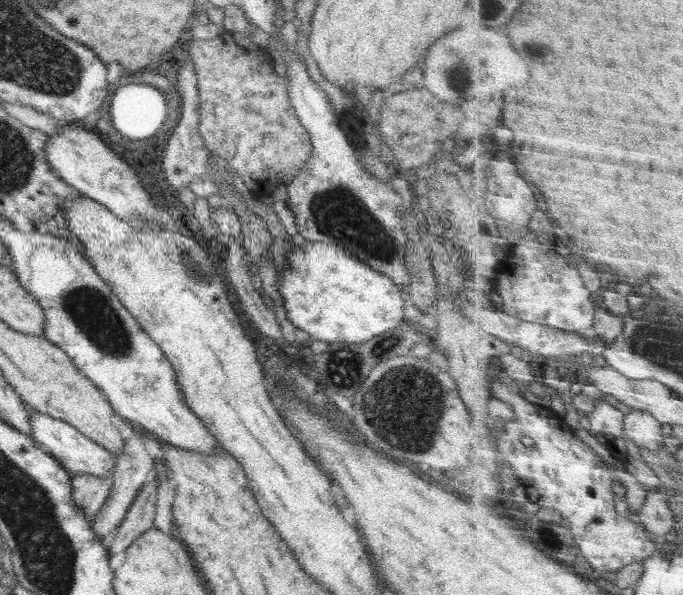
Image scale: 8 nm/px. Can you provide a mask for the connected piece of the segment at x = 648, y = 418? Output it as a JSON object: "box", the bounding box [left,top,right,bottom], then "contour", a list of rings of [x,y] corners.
{"box":[625,409,666,451],"contour":[[[632,409],[625,418],[625,433],[638,446],[646,445],[653,451],[658,451],[666,447],[666,436],[662,434],[663,423],[657,419],[647,410]]]}

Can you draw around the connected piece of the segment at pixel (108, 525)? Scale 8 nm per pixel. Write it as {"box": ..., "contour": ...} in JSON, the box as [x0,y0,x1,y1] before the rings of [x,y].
{"box":[91,427,154,540],"contour":[[[135,427],[134,434],[125,440],[124,451],[122,452],[121,458],[115,458],[113,472],[113,485],[110,490],[108,498],[100,512],[94,516],[91,520],[92,529],[96,531],[98,539],[103,540],[114,528],[118,528],[122,519],[126,516],[128,509],[134,503],[137,494],[139,493],[144,481],[151,477],[154,472],[154,459],[150,457],[150,454],[146,451],[144,447],[144,437],[147,434],[137,427]]]}

